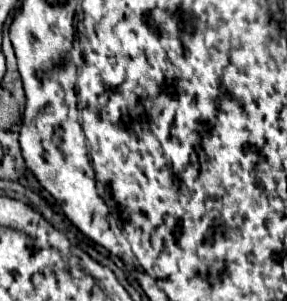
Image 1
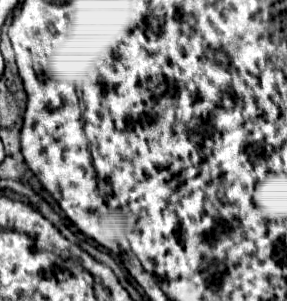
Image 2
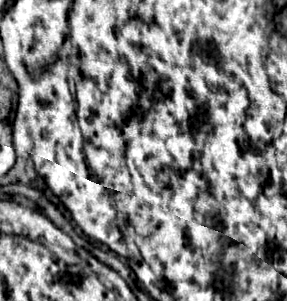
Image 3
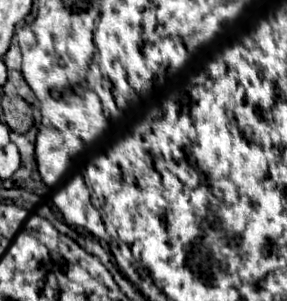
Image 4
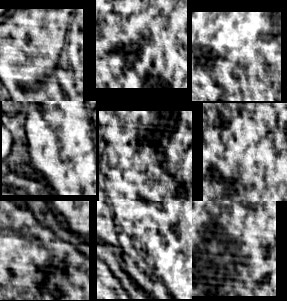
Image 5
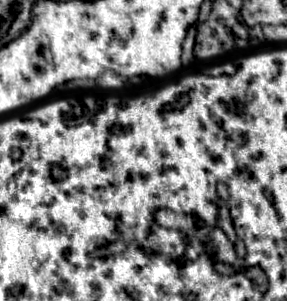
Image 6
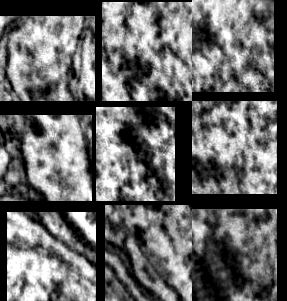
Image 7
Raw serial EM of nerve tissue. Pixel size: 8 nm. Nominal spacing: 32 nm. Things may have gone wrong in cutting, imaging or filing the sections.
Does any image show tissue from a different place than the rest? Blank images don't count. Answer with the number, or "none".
6

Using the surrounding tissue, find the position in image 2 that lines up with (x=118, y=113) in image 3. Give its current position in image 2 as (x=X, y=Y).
(x=126, y=118)

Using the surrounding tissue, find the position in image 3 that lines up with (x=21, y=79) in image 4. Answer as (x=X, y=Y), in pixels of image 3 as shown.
(x=1, y=63)

